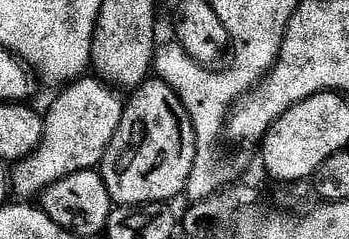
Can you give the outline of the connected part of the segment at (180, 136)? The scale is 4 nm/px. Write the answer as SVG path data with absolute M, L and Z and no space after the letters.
M147 79L129 94L130 102L125 102L122 121L118 125L112 143L102 157L100 172L108 187L111 202L118 207L150 207L157 201L170 201L173 197L182 197L186 184L192 175L194 160L198 154L198 136L194 124L176 91L168 87L161 79Z

